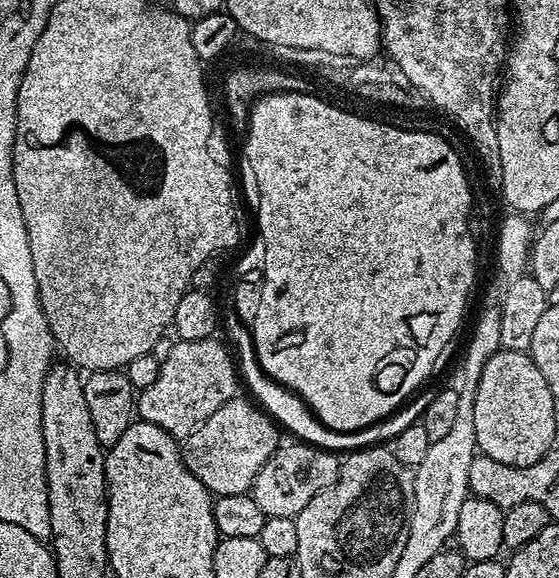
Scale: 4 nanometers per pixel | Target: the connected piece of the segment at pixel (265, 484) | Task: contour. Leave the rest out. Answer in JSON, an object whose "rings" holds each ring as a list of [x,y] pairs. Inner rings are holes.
{"rings":[[[307,442],[291,443],[281,443],[276,453],[266,462],[266,466],[258,470],[252,483],[250,495],[254,502],[258,502],[258,506],[262,506],[265,517],[295,518],[302,506],[306,506],[306,502],[310,502],[314,494],[329,488],[340,473],[341,457],[335,451],[317,448]]]}

